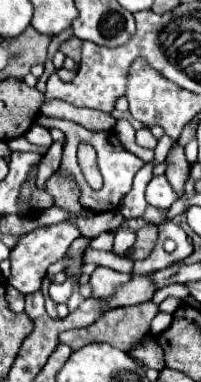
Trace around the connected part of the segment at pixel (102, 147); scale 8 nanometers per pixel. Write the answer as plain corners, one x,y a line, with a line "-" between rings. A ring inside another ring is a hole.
45,115
40,116
40,125
47,128
57,128
61,131
65,131
65,147
63,147
63,159
61,159
61,169
65,175
73,175
81,187
81,207
89,209
89,211
95,211
95,213
103,213
103,211
115,211
119,207
119,203
123,201
123,197
129,193
131,189
131,183
133,183
133,177
135,173
145,165
145,161
141,161
137,155
133,155
131,151
127,151
121,141
117,139
115,131
89,131
85,127
81,127
79,123
73,123
73,121
65,121
65,119
57,119
47,117
-
81,141
87,141
93,145
93,149
97,151
97,165
99,165
99,171
103,175
103,189
101,191
95,191
89,187
89,183
85,181
83,173
81,173
81,167
77,163
77,145

